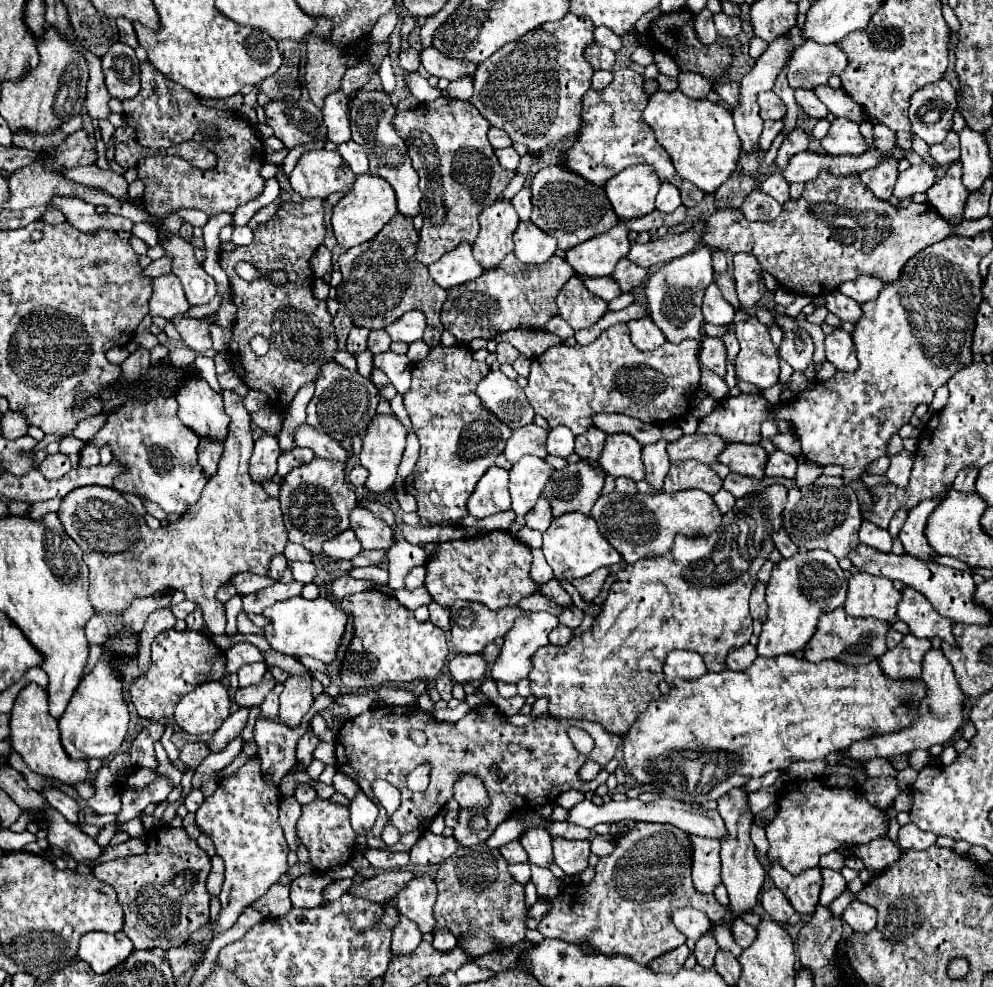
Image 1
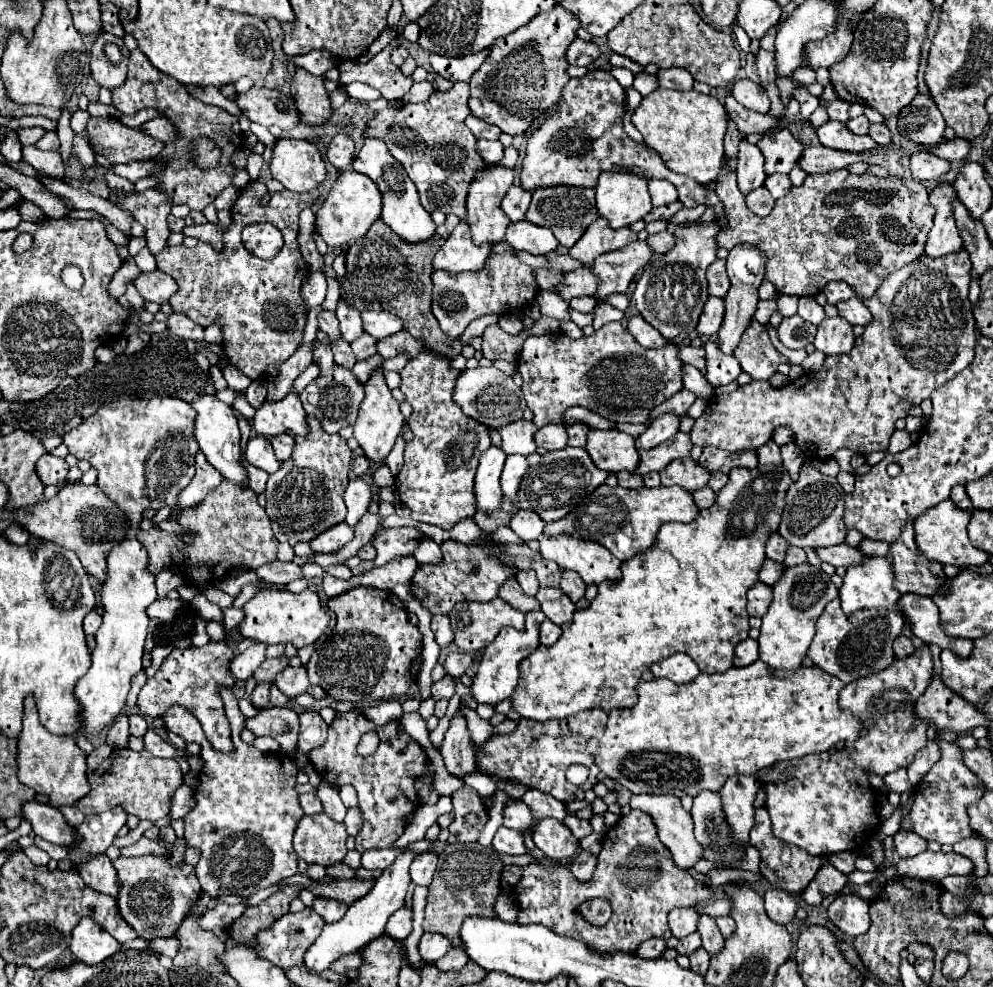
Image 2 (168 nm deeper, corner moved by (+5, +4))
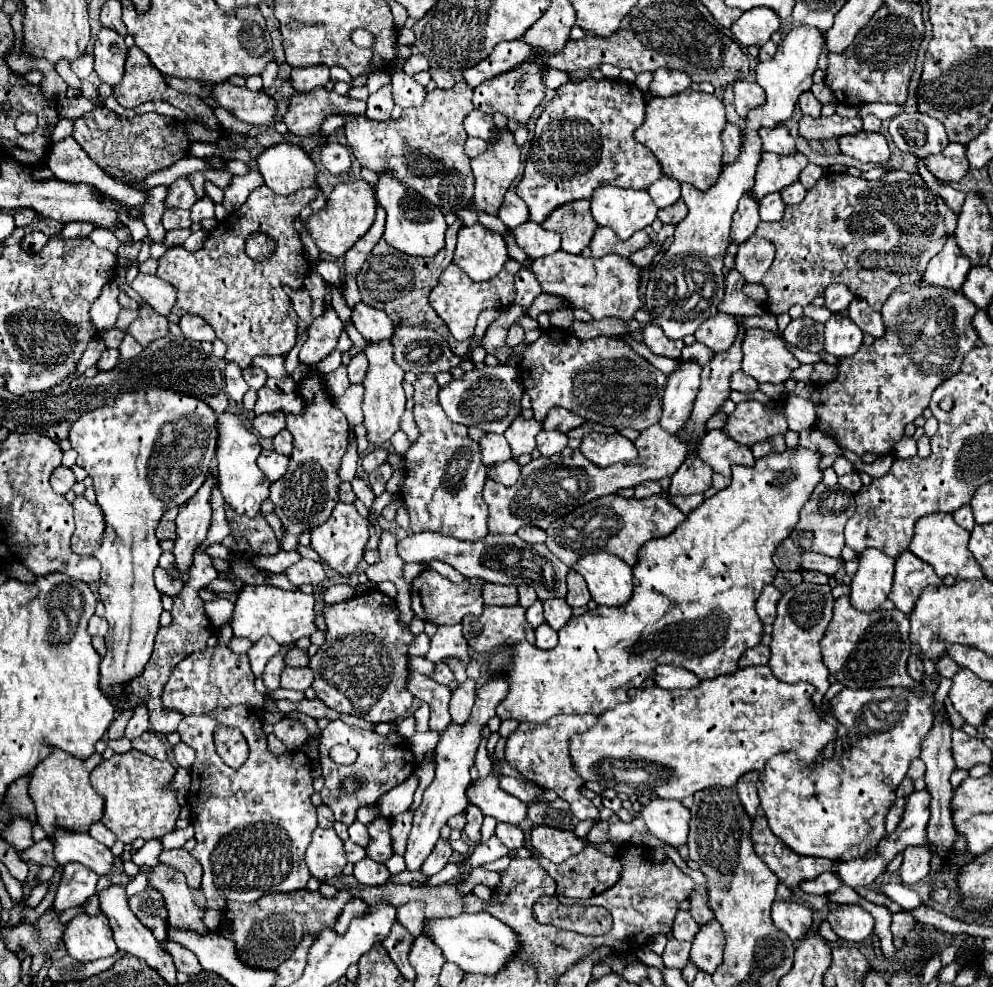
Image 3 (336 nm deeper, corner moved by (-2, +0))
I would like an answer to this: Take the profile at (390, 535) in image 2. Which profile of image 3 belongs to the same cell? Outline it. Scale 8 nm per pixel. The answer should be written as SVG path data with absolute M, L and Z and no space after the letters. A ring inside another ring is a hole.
M421 532L407 536L397 544L397 552L403 562L429 562L429 560L441 560L451 564L455 570L459 570L467 578L481 578L485 582L493 584L531 584L539 596L539 600L549 598L565 598L567 584L565 576L569 572L569 566L559 562L555 554L549 552L545 544L527 544L519 536L485 536L481 542L463 542L457 538L433 534L433 532Z

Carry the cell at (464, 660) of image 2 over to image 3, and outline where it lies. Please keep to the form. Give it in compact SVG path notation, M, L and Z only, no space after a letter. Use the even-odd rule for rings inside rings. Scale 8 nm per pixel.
M439 662L435 664L435 670L429 674L429 678L435 680L437 684L449 684L453 680L453 672L443 662Z

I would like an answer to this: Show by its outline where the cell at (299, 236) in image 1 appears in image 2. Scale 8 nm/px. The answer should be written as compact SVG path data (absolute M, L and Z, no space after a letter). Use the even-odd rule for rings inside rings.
M256 182L250 188L244 188L240 198L232 206L232 218L234 224L230 226L228 232L224 232L224 248L214 250L206 242L198 242L194 248L186 246L170 246L162 250L156 256L158 270L170 274L178 282L178 292L174 298L170 298L170 306L176 312L184 312L190 320L194 320L200 326L208 326L210 322L218 320L222 324L224 332L224 342L222 348L228 356L228 362L236 366L240 372L244 372L250 380L264 380L268 376L268 368L280 368L298 348L304 336L304 326L306 326L306 306L300 296L300 286L302 280L308 272L308 264L304 262L300 248L298 248L298 214L304 208L310 208L314 200L318 198L318 190L310 190L306 194L294 194L294 192L274 192L270 194L270 200L262 204L262 198L268 194L266 184ZM252 222L270 222L278 226L278 230L284 236L284 248L278 252L272 260L262 260L250 254L244 244L242 244L242 230L252 224Z

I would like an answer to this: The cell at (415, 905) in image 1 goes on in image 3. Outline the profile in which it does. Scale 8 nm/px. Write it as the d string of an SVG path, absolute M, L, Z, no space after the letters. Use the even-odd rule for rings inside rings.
M441 838L441 840L435 844L433 852L427 856L427 860L425 860L425 864L421 866L421 870L423 870L427 876L437 874L437 872L449 862L451 854L453 854L453 850L451 850L449 840L443 840L443 838Z

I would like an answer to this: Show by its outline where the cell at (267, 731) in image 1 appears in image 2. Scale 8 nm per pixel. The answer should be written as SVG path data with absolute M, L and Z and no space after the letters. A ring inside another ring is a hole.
M266 682L266 684L258 684L254 688L254 692L252 692L252 704L254 704L256 710L260 710L260 708L264 708L268 704L268 690L270 690L270 686L272 684Z

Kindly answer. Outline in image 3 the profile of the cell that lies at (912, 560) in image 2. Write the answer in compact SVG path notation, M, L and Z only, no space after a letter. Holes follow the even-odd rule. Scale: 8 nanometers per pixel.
M911 552L897 556L895 564L895 578L893 588L889 592L889 600L895 604L897 610L909 614L921 596L923 588L929 584L941 584L943 580L931 570L931 566Z

